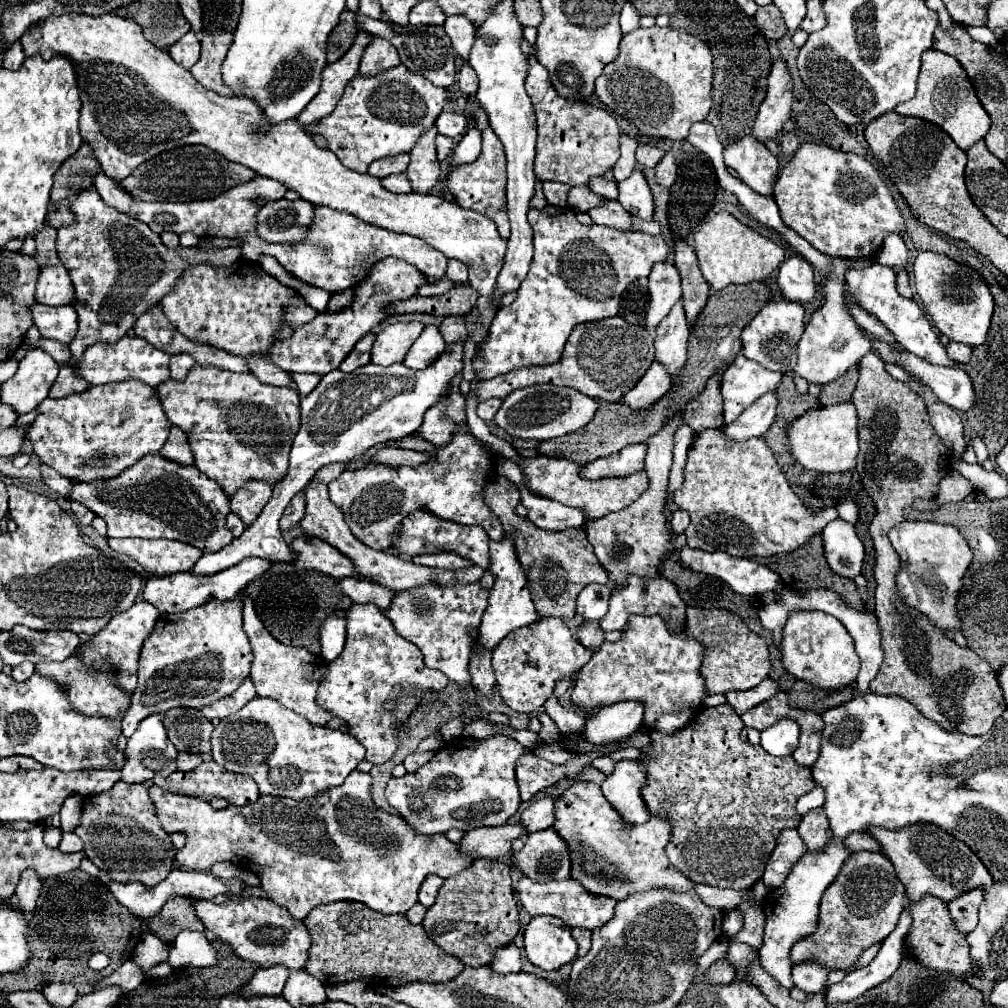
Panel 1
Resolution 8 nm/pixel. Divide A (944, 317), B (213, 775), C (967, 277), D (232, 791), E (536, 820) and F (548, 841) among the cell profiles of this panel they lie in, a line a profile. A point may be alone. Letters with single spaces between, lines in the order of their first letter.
A C
B D
E
F

